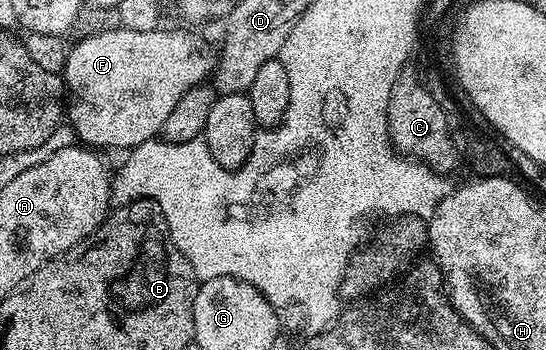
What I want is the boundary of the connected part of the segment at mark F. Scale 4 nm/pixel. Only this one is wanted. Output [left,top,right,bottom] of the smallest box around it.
[61,28,216,152]

